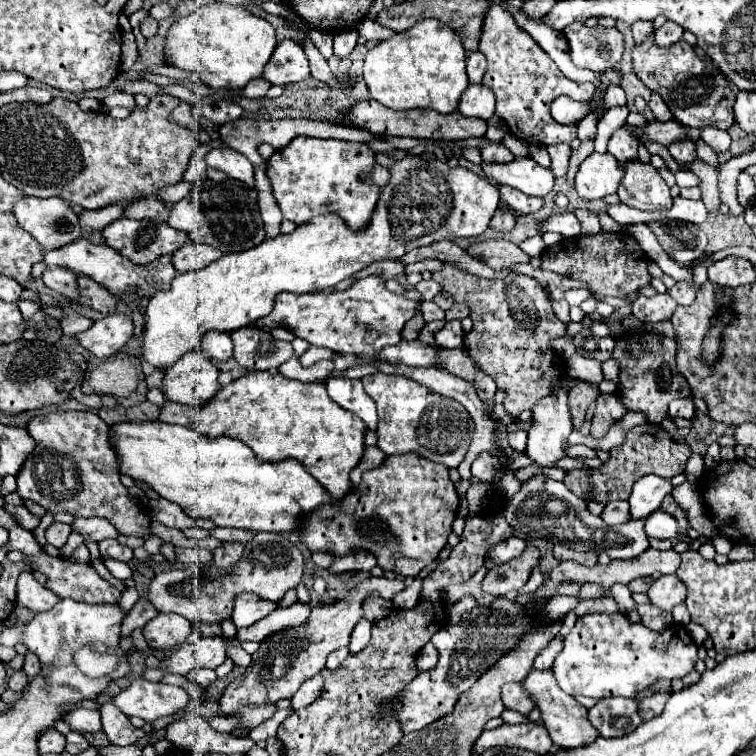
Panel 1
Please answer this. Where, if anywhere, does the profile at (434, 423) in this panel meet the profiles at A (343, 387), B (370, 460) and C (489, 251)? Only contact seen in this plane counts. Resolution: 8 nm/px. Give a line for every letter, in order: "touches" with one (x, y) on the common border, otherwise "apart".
A: touches (373, 401)
B: touches (382, 450)
C: apart

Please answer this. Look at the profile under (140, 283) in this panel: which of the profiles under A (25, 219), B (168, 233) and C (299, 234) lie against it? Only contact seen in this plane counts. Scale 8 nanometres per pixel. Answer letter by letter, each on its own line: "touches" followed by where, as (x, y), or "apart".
A: touches (64, 245)
B: touches (130, 259)
C: touches (164, 290)

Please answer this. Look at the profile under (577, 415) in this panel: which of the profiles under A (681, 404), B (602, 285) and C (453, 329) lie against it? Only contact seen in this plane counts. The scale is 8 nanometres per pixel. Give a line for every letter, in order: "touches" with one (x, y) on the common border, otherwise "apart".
A: apart
B: apart
C: apart

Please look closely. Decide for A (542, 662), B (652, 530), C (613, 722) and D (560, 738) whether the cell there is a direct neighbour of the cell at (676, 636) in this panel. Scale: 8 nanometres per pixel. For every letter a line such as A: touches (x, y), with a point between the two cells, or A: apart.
A: touches (558, 653)
B: apart
C: touches (617, 696)
D: touches (559, 685)

